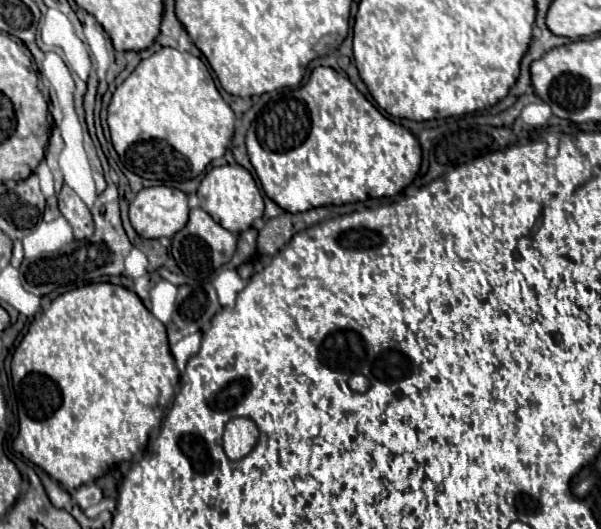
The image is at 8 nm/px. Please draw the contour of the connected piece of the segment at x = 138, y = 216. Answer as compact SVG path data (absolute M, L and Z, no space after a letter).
M170 187L142 189L130 203L130 223L144 239L172 237L188 221L186 193Z

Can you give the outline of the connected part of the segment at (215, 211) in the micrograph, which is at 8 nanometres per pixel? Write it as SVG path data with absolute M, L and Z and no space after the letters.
M224 165L210 169L198 187L198 199L200 207L206 213L212 213L212 217L216 217L216 221L220 221L220 225L224 225L224 229L228 229L234 235L248 231L252 223L264 213L262 195L252 175L242 165Z

